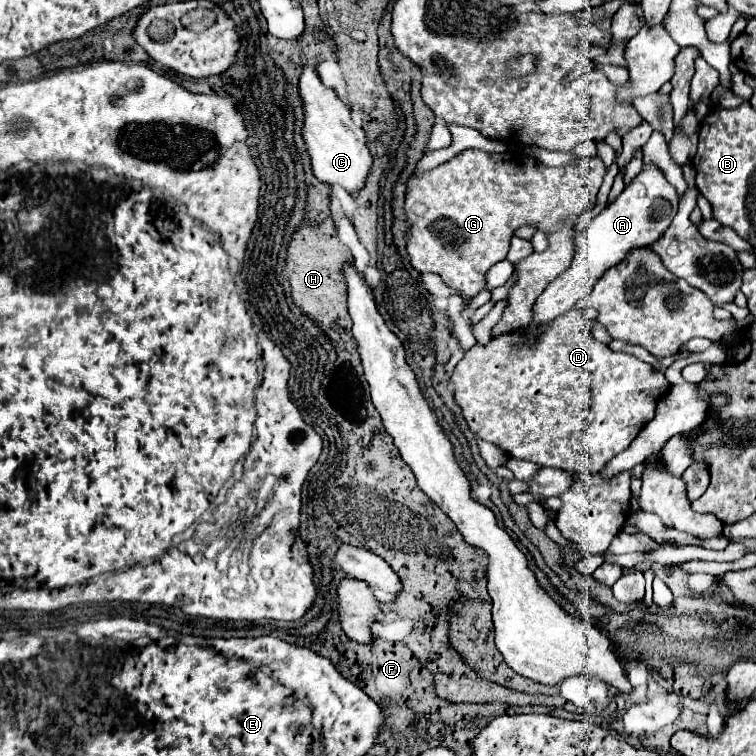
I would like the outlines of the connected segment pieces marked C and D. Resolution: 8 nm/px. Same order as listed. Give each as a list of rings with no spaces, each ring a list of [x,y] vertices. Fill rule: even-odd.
[[[299,66],[297,90],[303,108],[301,136],[305,142],[305,150],[309,152],[311,170],[315,178],[327,184],[339,184],[347,192],[363,188],[363,182],[371,168],[371,154],[365,146],[363,128],[351,120],[349,106],[343,104],[343,100],[339,100],[335,92],[319,80],[313,66]]]
[[[573,308],[547,326],[535,348],[523,352],[511,352],[507,344],[499,344],[497,338],[491,338],[487,346],[473,346],[467,350],[451,374],[451,384],[455,386],[455,402],[461,406],[469,428],[481,440],[495,444],[509,458],[527,460],[545,468],[559,468],[575,476],[571,488],[559,494],[563,504],[555,524],[561,534],[581,550],[583,556],[605,552],[611,540],[621,532],[629,516],[631,480],[641,478],[645,472],[643,462],[631,470],[625,470],[623,474],[617,474],[615,478],[603,478],[603,466],[615,454],[627,450],[643,426],[651,422],[657,402],[663,400],[671,388],[671,382],[661,372],[655,372],[647,362],[641,362],[629,354],[613,352],[605,344],[597,344],[591,330],[595,318],[597,314],[593,310]]]

